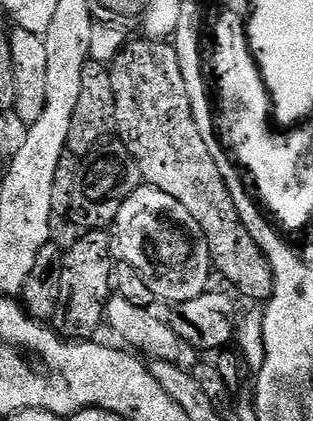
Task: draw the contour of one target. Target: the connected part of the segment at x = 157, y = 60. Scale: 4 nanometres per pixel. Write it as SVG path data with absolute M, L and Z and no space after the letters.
M140 39L134 44L133 41L126 43L125 49L115 57L109 69L111 86L115 86L116 139L127 146L135 162L139 162L142 181L163 190L163 194L171 194L171 198L181 203L191 213L191 218L199 222L199 230L203 230L203 238L207 238L212 267L221 271L222 278L230 284L228 287L238 297L246 296L253 300L249 302L267 302L275 286L273 271L263 250L255 242L255 238L251 238L243 218L239 218L239 210L231 198L231 190L227 190L227 182L223 182L223 174L219 174L219 166L215 166L215 158L211 158L211 150L207 150L207 142L203 142L199 126L195 126L195 114L191 110L187 82L183 82L177 49L172 43L163 40Z

